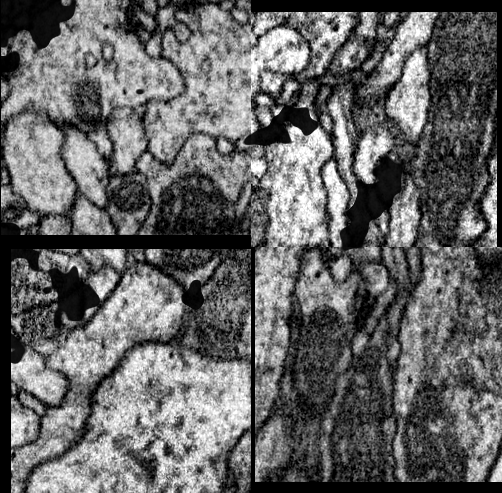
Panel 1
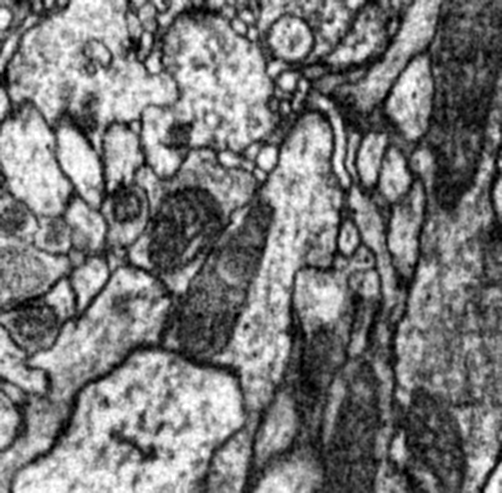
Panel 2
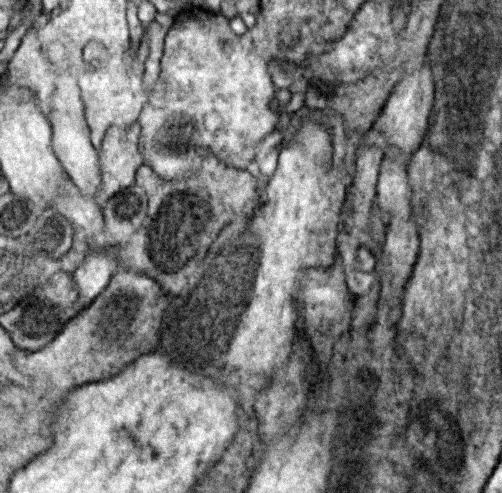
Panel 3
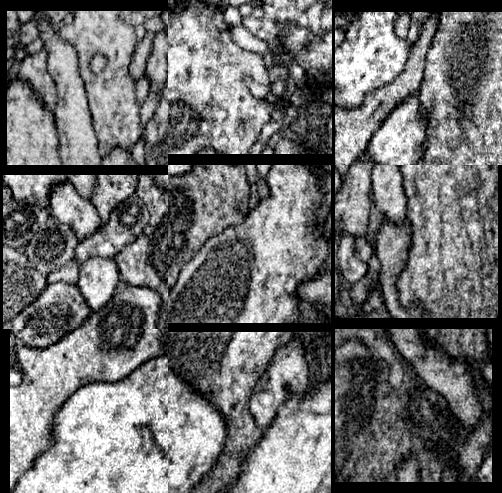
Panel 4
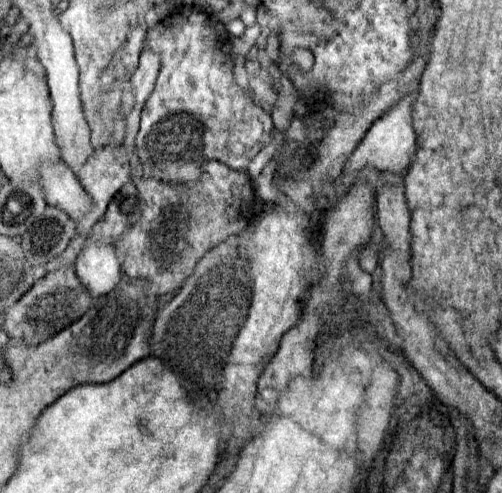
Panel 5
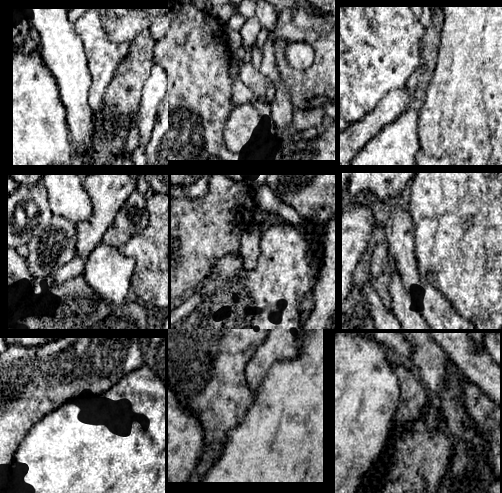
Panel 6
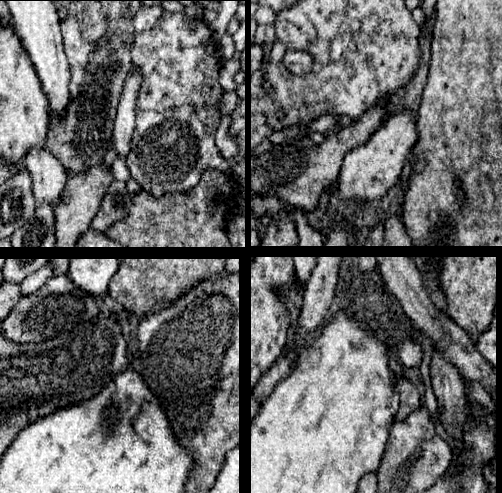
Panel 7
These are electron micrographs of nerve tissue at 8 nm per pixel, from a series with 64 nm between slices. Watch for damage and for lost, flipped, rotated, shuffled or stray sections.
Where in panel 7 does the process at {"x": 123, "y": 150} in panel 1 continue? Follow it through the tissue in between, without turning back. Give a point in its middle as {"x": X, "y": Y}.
{"x": 86, "y": 191}

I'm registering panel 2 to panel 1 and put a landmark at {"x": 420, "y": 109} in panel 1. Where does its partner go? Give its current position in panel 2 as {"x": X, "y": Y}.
{"x": 426, "y": 97}

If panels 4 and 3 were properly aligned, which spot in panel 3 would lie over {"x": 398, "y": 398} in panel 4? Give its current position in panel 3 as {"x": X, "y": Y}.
{"x": 409, "y": 409}

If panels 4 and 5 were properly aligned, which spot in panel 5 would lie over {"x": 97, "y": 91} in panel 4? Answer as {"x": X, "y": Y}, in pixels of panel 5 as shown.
{"x": 90, "y": 80}

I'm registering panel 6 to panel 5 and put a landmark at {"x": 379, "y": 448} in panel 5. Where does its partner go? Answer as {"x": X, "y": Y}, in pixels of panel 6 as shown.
{"x": 376, "y": 452}

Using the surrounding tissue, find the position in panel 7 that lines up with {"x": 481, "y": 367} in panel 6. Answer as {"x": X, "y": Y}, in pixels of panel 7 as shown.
{"x": 478, "y": 373}

